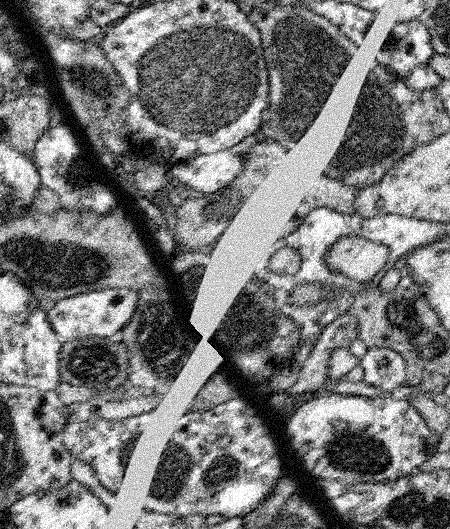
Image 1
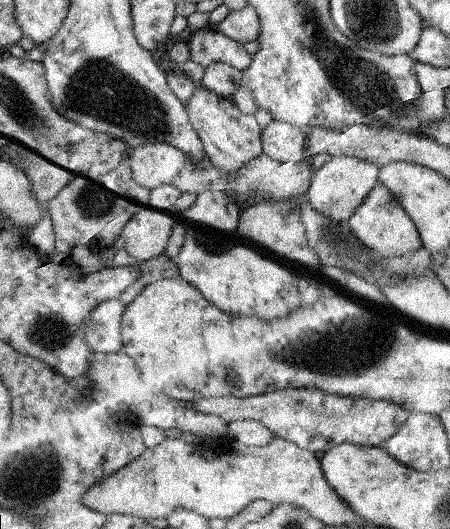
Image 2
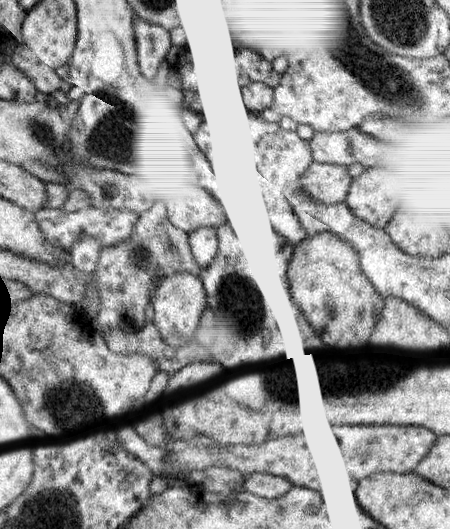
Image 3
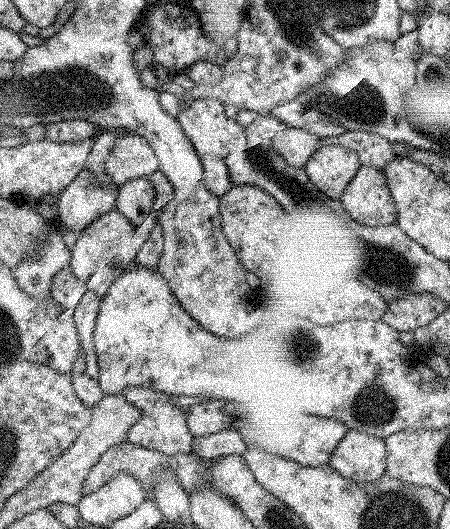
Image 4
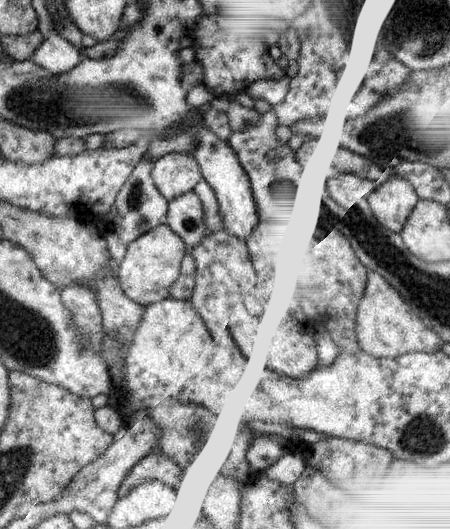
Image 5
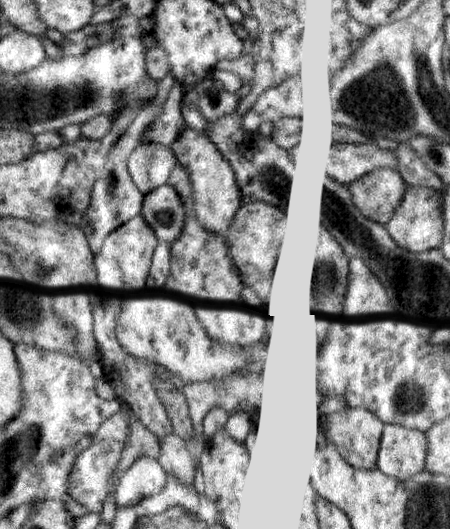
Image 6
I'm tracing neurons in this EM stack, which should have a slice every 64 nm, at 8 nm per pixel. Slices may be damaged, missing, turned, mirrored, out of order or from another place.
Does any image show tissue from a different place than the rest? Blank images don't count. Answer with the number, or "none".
1

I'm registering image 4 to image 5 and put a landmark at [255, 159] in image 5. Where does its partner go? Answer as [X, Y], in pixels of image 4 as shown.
[206, 143]

